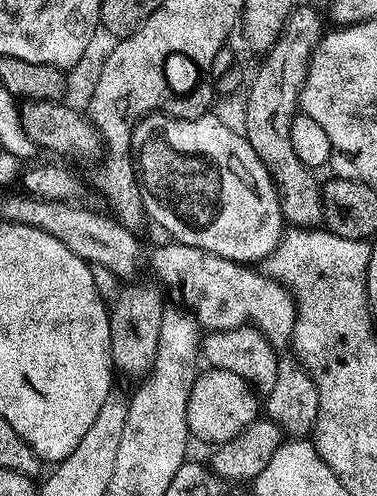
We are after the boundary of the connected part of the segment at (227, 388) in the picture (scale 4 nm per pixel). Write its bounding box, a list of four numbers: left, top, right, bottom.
[187,369,259,445]

